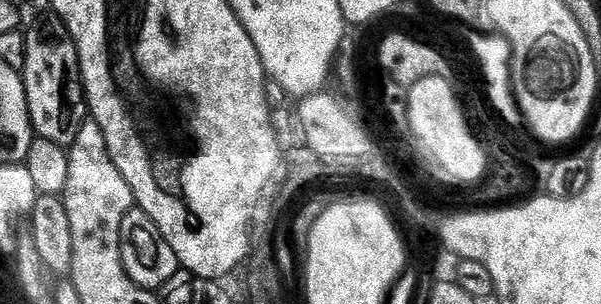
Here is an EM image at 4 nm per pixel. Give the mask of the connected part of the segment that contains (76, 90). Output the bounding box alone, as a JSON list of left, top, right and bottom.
[23,18,89,149]

